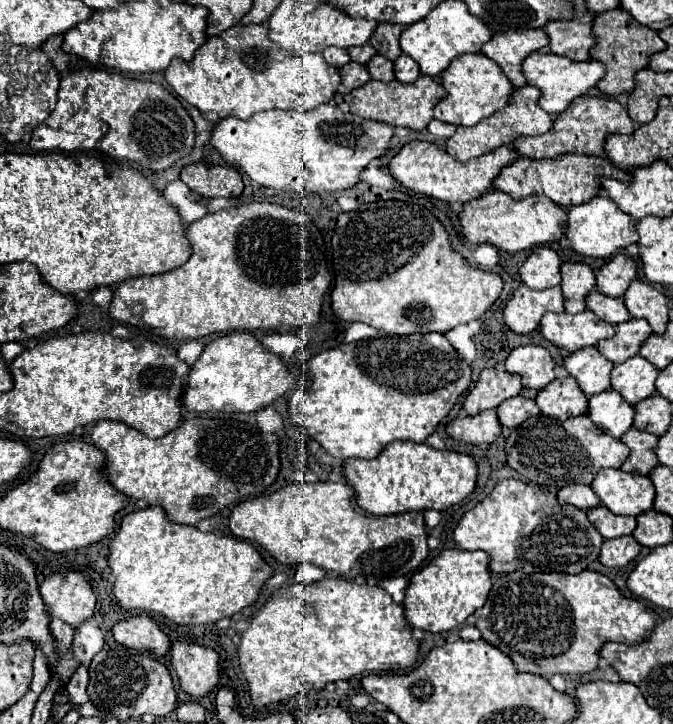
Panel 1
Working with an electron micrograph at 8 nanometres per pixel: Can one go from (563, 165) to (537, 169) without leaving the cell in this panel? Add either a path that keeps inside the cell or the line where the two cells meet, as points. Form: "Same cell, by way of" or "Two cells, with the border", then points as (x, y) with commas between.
Same cell, by way of (550, 166)

